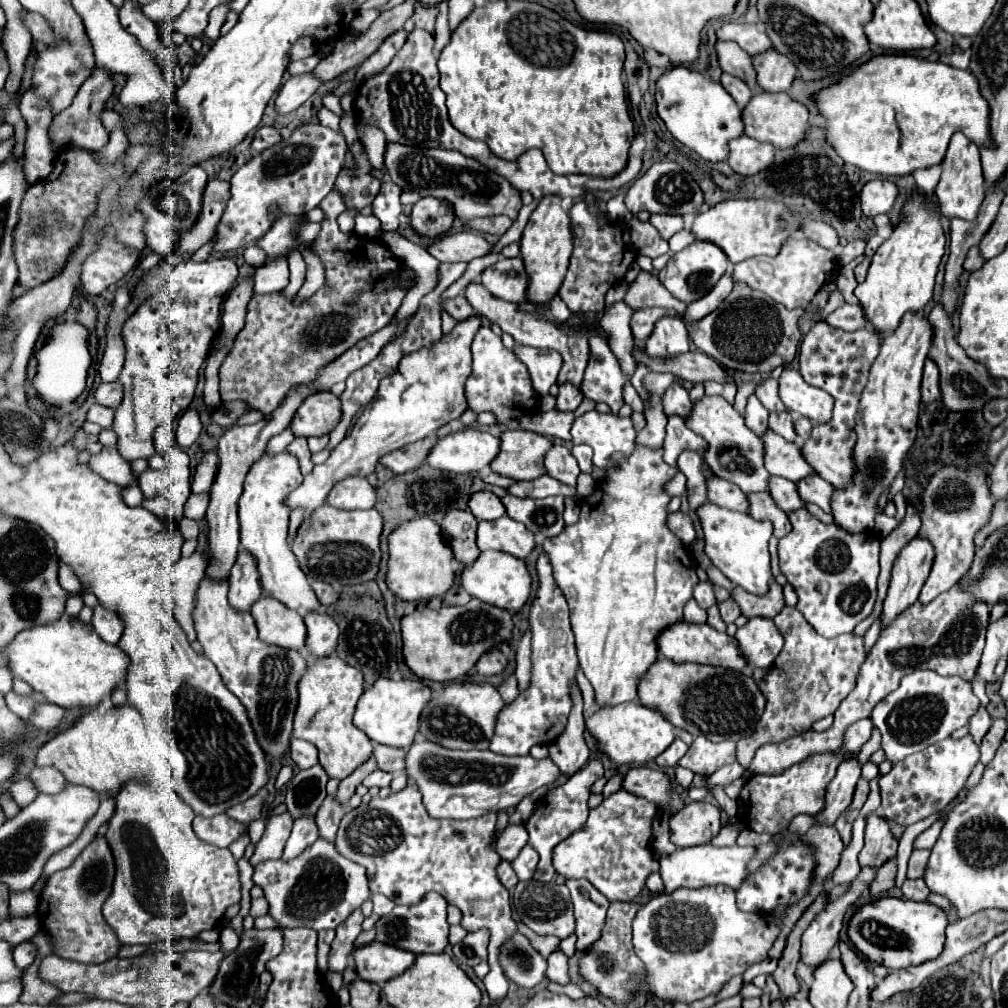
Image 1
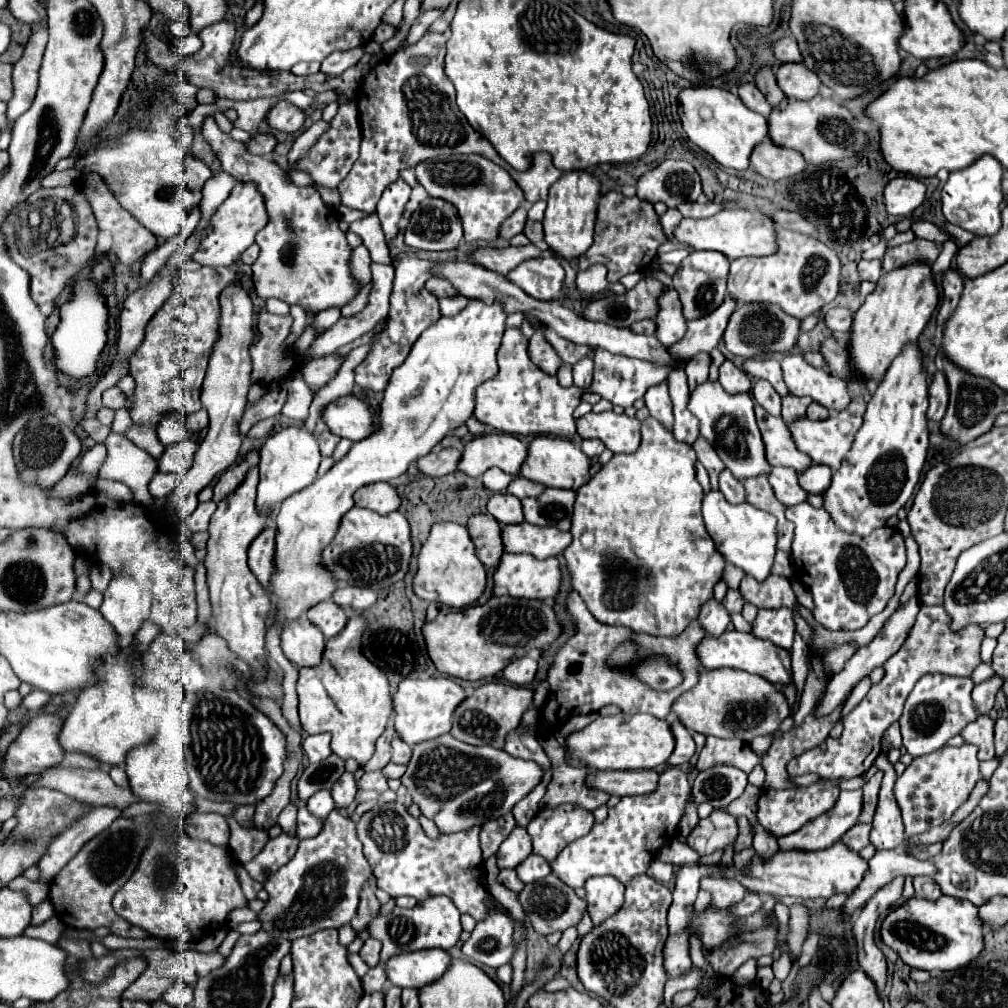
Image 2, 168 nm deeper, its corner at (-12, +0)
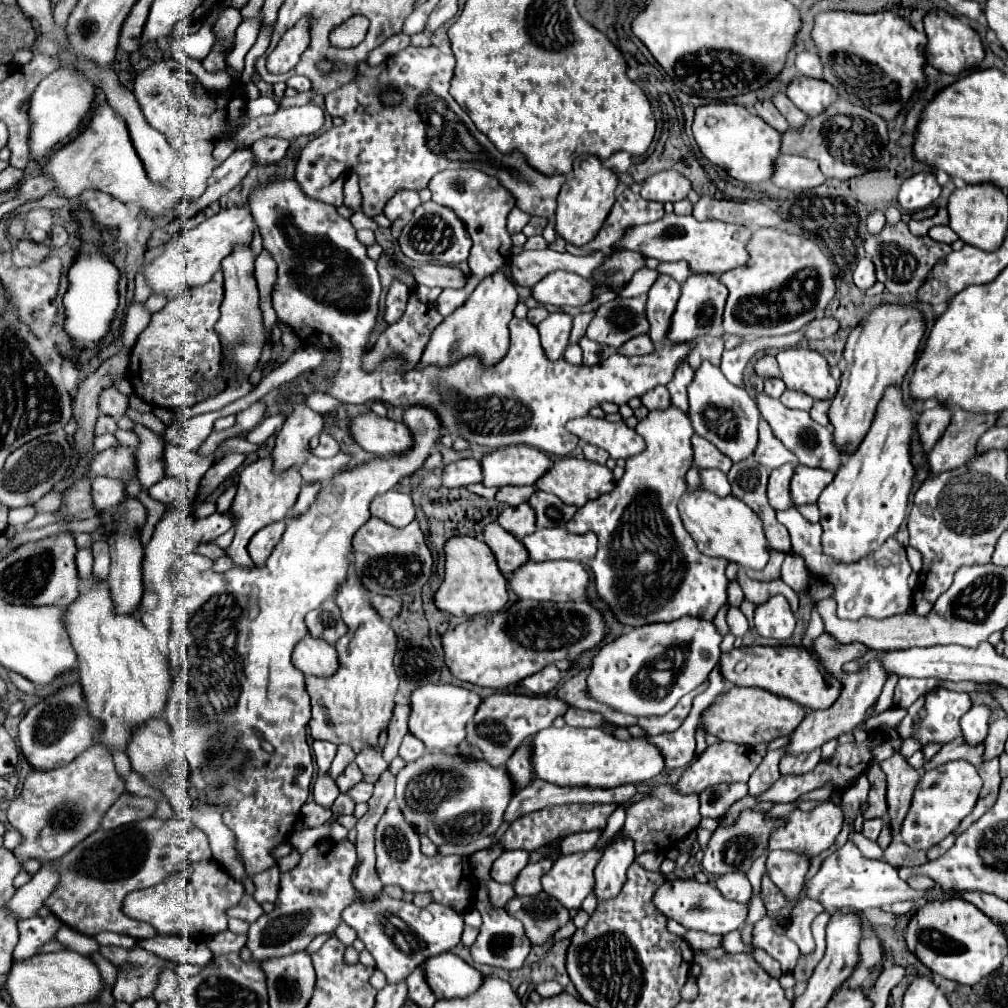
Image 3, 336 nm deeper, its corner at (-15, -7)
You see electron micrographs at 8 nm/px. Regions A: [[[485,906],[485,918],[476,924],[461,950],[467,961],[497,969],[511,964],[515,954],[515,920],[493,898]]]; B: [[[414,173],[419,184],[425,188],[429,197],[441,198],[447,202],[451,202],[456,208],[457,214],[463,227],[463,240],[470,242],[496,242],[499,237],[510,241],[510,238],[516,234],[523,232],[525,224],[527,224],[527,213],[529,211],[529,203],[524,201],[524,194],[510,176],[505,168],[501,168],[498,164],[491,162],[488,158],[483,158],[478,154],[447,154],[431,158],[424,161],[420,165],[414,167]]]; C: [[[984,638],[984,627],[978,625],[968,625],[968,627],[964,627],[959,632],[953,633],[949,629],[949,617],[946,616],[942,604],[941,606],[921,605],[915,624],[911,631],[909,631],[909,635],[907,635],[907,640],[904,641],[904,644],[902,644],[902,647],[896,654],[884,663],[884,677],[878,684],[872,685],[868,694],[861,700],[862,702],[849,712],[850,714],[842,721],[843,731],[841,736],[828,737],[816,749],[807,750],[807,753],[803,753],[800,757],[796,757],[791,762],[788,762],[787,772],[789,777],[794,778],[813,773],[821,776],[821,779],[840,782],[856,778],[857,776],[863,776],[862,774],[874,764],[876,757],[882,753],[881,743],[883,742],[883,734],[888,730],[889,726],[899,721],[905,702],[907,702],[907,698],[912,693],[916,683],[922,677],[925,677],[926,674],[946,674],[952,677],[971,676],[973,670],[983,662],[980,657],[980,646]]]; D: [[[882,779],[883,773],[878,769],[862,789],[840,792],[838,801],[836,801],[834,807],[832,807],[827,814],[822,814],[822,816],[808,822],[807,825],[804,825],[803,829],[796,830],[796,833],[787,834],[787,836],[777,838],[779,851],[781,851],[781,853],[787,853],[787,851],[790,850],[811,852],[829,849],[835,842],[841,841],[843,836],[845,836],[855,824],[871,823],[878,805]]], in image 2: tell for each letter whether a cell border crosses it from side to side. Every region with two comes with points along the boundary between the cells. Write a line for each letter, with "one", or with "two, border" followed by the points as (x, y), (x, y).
A: one
B: two, border (523, 200), (500, 225), (498, 228), (499, 236)
C: one
D: two, border (862, 789), (862, 807), (857, 819), (858, 822)

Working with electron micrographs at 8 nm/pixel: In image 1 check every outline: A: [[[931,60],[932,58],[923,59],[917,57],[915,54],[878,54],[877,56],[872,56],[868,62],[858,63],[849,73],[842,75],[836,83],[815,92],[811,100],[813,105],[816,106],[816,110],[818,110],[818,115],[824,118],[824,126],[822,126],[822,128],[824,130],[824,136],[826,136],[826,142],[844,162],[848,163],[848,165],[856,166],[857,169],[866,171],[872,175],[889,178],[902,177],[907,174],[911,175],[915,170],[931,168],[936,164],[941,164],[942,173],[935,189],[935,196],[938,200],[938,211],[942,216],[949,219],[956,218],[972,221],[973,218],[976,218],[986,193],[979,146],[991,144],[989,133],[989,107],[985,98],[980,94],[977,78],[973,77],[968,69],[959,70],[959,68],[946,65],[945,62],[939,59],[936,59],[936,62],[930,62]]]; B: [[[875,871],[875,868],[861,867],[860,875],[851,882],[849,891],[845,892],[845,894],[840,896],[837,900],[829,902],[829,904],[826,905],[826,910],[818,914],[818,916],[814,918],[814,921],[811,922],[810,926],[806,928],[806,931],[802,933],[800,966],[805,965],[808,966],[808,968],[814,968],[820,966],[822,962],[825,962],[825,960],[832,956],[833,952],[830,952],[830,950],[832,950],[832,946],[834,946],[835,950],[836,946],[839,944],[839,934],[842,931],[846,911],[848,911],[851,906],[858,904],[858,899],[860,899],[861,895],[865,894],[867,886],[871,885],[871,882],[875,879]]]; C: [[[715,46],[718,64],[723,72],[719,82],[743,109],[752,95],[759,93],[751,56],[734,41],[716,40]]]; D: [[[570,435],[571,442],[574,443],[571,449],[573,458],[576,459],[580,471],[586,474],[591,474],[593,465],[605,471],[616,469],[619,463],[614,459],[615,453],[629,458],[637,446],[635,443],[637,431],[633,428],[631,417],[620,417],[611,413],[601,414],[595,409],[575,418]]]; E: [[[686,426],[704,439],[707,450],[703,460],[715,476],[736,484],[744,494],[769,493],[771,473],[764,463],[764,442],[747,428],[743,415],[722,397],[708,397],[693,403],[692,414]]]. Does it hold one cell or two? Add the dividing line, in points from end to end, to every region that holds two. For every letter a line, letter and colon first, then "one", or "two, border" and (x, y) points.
A: two, border (978, 146), (962, 132), (957, 131), (949, 139), (941, 163)
B: one
C: two, border (723, 73), (731, 73), (743, 79), (755, 92)
D: two, border (574, 445), (587, 444), (592, 450), (593, 464)
E: one

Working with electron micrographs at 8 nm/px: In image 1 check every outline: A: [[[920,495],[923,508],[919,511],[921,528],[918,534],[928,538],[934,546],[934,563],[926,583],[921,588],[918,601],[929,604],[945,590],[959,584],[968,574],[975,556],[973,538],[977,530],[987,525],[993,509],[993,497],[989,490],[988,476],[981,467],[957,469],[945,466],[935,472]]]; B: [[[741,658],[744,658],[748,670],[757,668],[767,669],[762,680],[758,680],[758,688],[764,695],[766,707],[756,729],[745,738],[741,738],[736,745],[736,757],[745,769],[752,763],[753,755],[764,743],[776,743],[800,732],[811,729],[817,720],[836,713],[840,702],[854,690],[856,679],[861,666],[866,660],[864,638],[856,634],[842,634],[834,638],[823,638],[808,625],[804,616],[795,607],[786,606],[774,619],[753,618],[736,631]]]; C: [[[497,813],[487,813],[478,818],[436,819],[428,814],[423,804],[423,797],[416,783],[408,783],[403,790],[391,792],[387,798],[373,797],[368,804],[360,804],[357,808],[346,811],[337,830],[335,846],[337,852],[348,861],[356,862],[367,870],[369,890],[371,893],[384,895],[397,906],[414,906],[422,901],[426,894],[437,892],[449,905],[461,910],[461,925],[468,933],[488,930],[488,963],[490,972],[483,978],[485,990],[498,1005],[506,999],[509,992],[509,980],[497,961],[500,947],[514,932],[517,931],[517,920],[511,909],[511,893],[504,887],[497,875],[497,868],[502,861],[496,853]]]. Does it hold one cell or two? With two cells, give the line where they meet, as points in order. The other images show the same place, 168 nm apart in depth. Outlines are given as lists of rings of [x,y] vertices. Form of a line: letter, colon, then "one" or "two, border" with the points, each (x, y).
A: one
B: two, border (773, 619), (773, 624), (783, 638), (783, 643), (780, 651), (767, 669)
C: one

